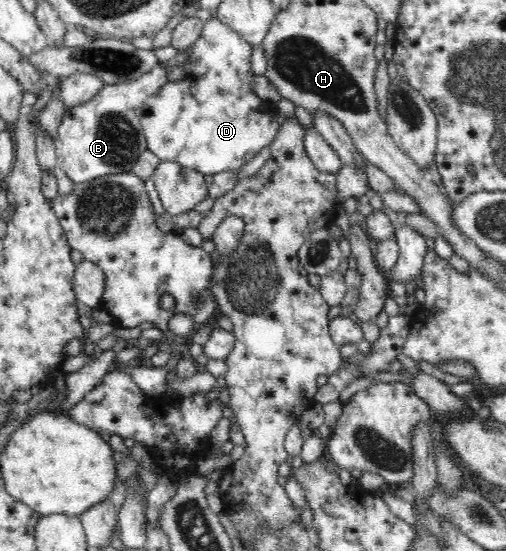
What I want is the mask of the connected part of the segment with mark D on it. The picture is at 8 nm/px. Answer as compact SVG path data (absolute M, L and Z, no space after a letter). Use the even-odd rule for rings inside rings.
M217 17L205 21L198 41L188 53L182 69L184 77L176 83L166 83L157 93L143 103L141 124L147 140L147 149L161 161L179 163L206 175L223 171L239 170L256 153L264 151L276 138L281 127L276 116L260 110L262 100L253 93L255 75L252 72L253 47Z

